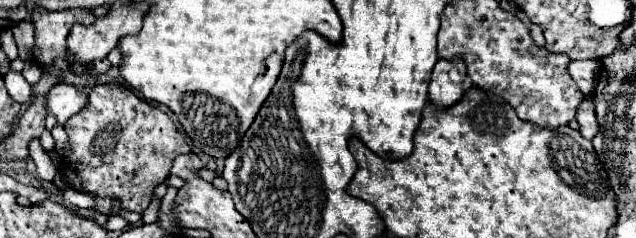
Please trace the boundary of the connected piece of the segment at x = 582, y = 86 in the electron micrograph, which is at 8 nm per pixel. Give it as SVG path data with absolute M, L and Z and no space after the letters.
M570 61L570 65L568 65L568 73L572 75L578 89L586 97L592 95L594 85L598 83L598 79L596 79L598 69L600 69L600 61Z

